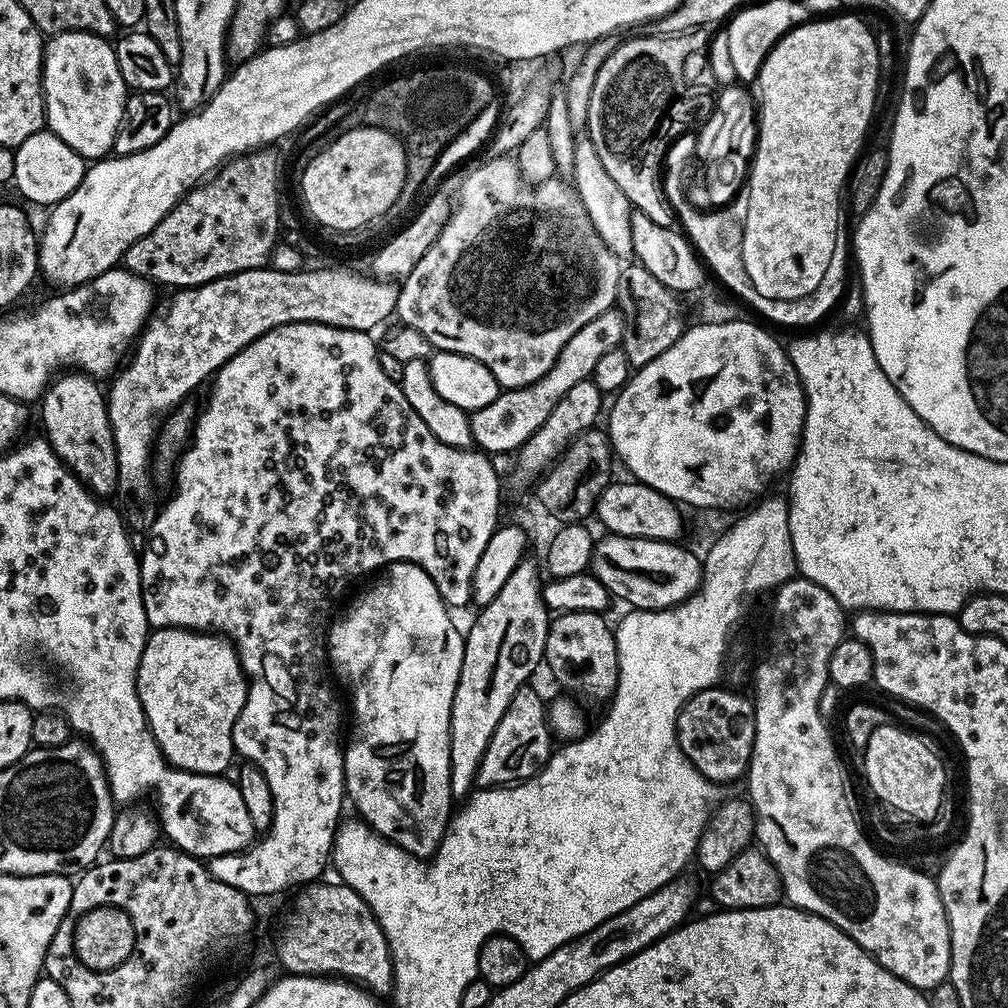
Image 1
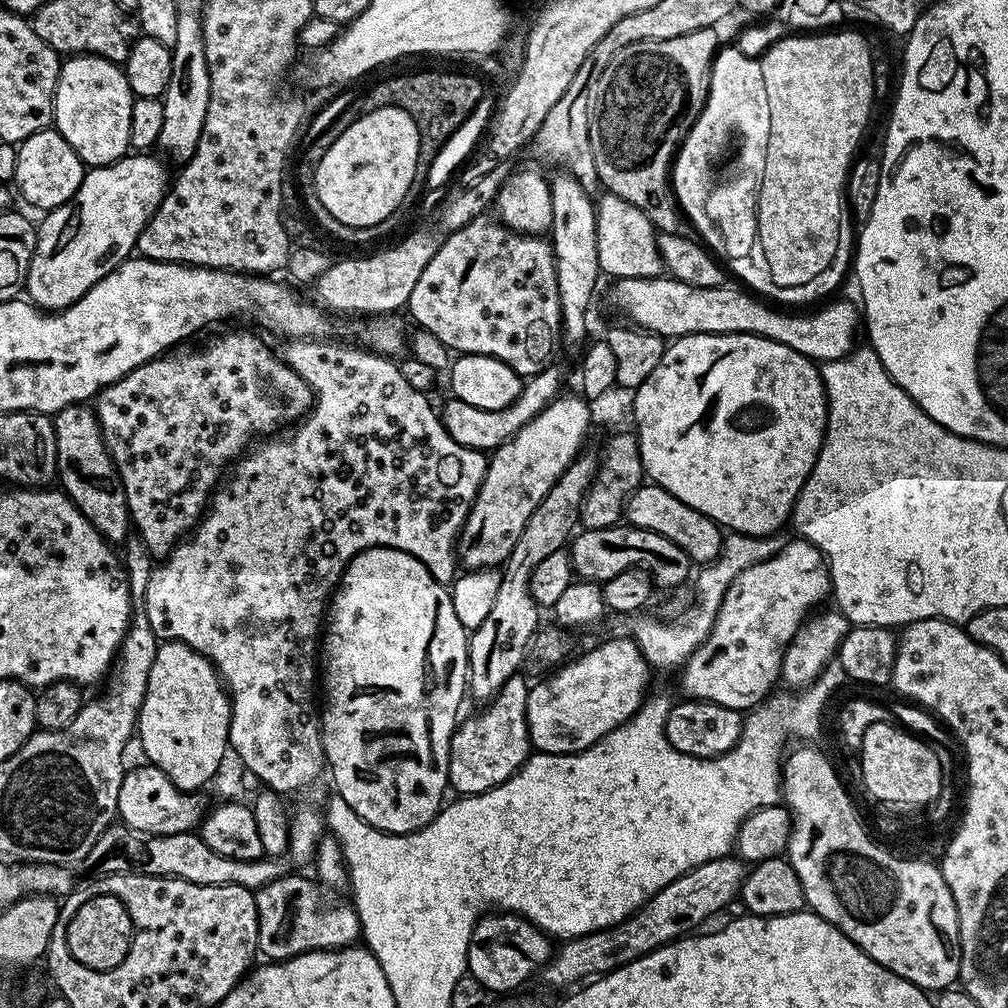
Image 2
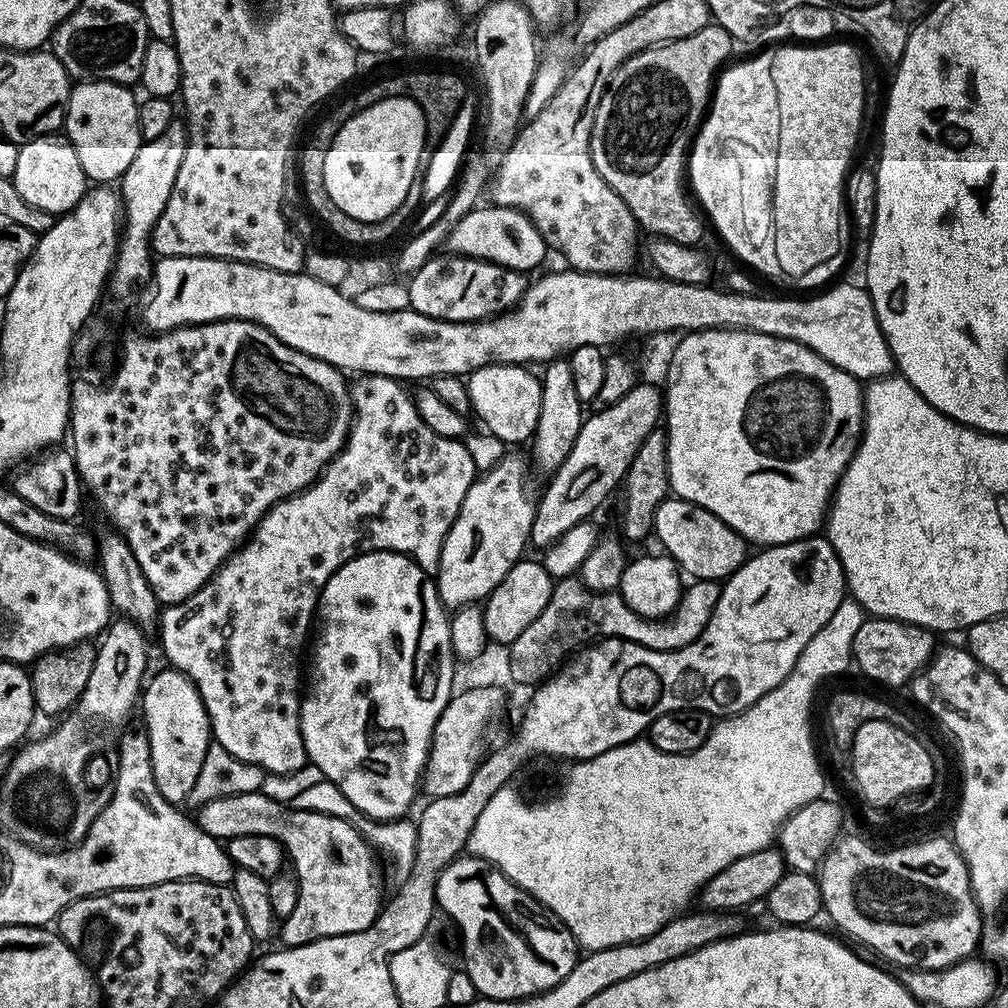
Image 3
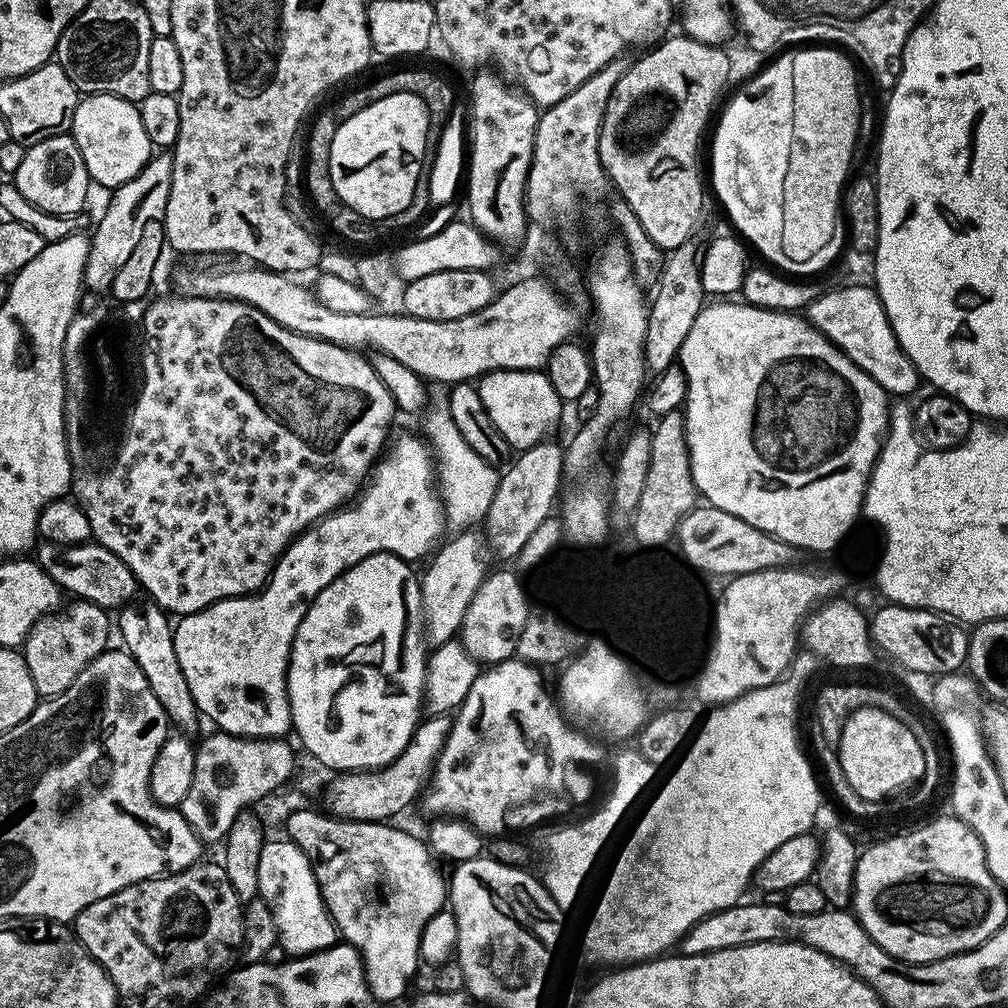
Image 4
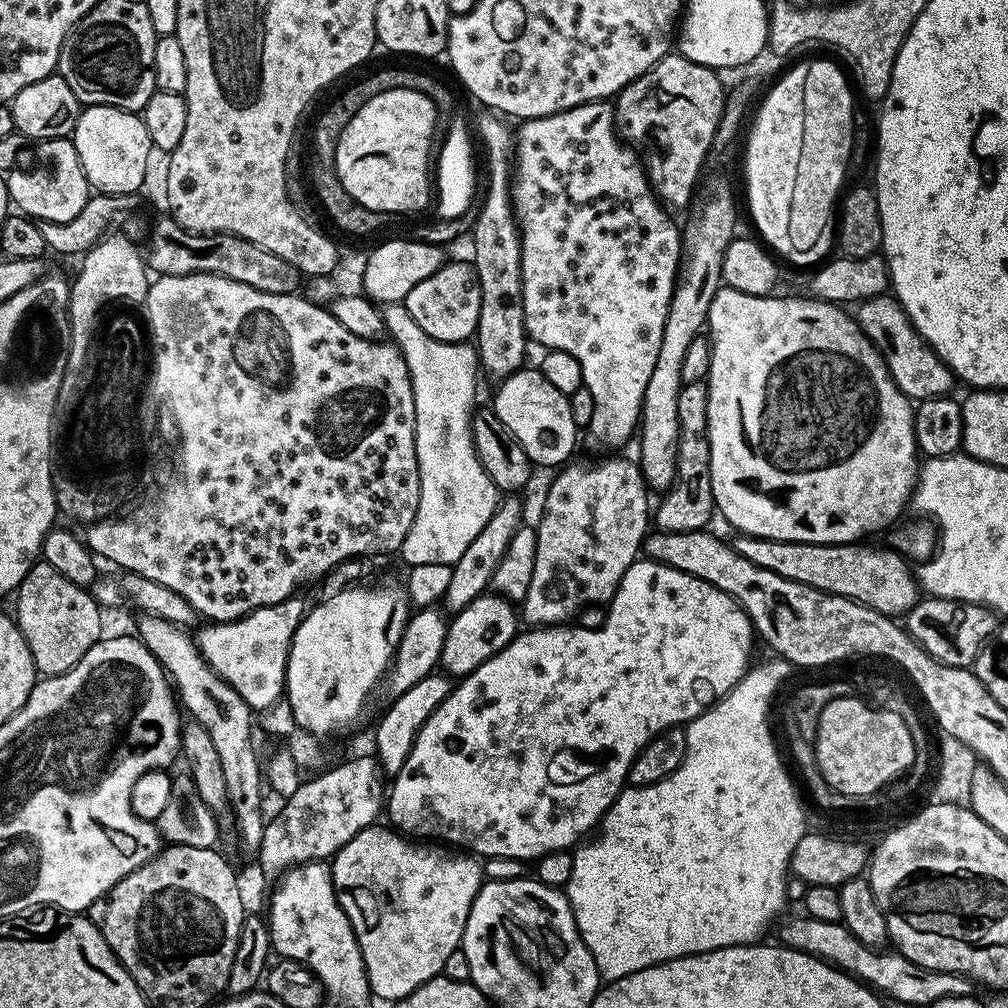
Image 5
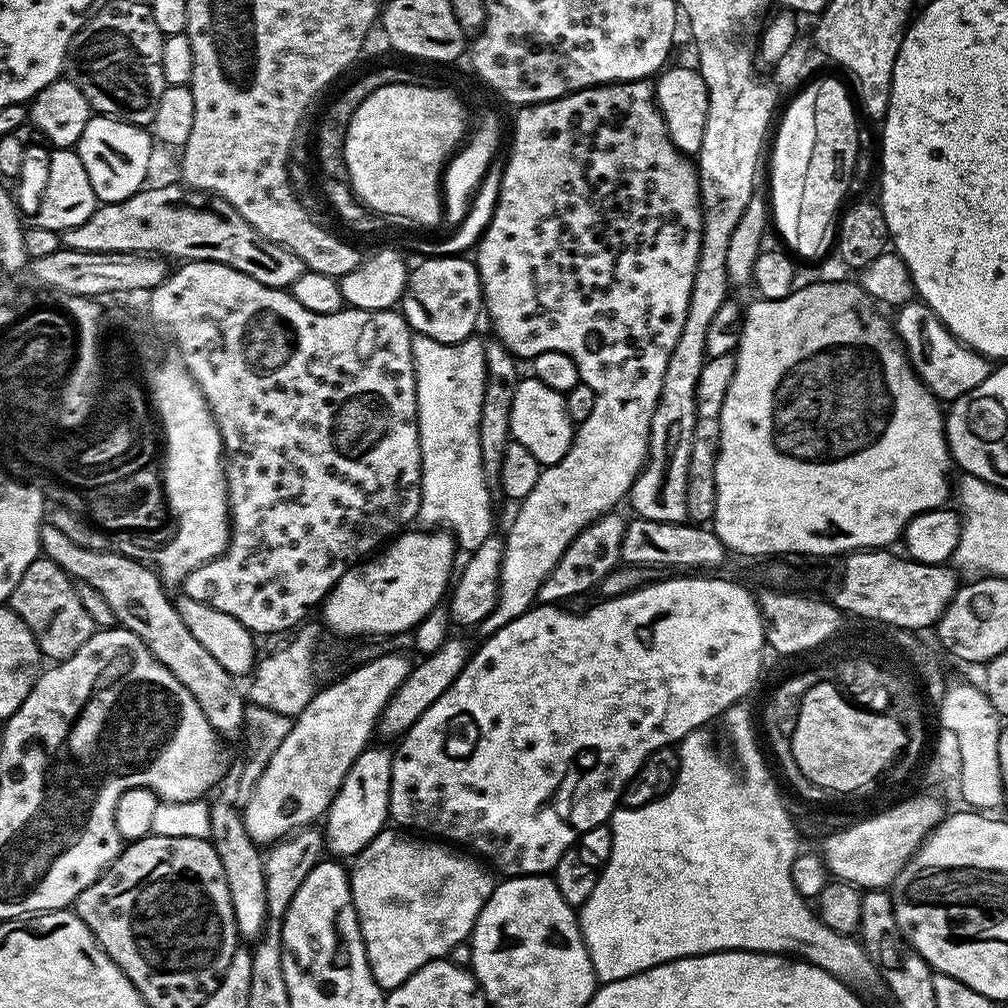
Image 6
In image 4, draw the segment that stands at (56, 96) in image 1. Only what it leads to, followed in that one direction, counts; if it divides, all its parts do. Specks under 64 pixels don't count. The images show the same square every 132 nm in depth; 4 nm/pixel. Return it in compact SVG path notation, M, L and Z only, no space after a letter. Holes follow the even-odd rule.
M88 94L74 110L70 135L86 162L86 170L107 190L121 188L138 175L154 155L146 126L142 126L139 107L133 101L110 94Z

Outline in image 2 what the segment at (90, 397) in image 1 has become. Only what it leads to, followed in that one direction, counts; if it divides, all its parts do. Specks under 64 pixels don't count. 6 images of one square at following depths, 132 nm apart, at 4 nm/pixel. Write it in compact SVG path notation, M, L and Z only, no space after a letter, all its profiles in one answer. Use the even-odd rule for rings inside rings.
M72 404L69 408L63 408L55 413L54 438L56 439L56 475L64 495L72 499L74 506L78 506L78 510L88 519L90 526L98 534L102 534L109 544L123 545L130 535L132 515L128 512L128 503L120 475L104 445L104 435L100 429L100 422L96 419L95 411L84 404Z

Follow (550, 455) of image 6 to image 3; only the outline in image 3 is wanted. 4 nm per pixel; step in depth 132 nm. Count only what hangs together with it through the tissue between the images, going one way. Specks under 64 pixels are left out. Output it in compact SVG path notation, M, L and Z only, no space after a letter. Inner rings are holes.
M491 364L485 368L474 370L467 377L468 394L472 403L472 412L489 429L491 435L503 440L505 445L520 444L531 441L538 424L539 406L542 403L541 377L527 367L519 364Z

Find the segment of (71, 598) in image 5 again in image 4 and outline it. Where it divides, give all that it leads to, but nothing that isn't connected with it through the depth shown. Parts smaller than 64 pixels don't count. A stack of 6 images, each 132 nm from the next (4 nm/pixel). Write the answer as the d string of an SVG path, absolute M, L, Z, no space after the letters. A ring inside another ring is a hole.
M79 598L47 616L40 617L22 645L22 655L30 678L34 678L37 697L47 698L62 694L109 647L108 635L113 635L114 624L108 621L109 613L89 600Z

